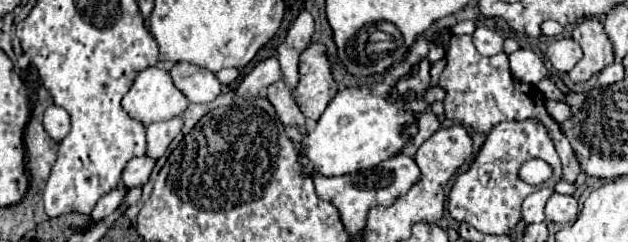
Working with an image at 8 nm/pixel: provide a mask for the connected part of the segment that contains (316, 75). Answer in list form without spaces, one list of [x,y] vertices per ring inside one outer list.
[[[311,42],[301,52],[299,74],[301,80],[293,92],[295,102],[299,104],[305,118],[319,120],[329,100],[337,94],[337,84],[331,76],[331,64],[327,60],[325,44]]]

